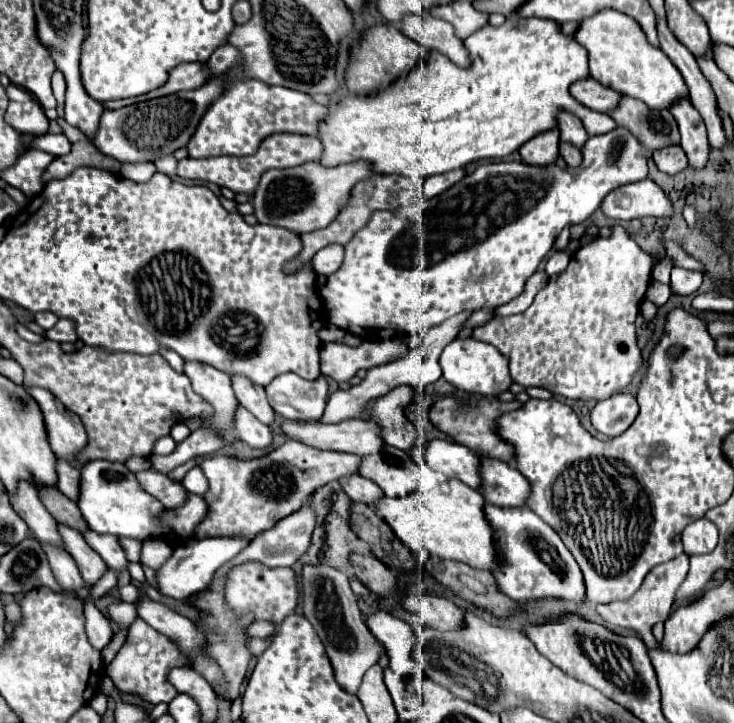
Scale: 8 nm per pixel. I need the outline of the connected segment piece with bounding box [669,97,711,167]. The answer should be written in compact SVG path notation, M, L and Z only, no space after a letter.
M681 97L681 99L673 101L669 111L673 113L673 117L679 125L681 149L685 151L685 155L689 159L689 165L691 167L705 167L705 163L709 159L711 145L709 145L707 129L703 125L701 115L691 105L689 97Z

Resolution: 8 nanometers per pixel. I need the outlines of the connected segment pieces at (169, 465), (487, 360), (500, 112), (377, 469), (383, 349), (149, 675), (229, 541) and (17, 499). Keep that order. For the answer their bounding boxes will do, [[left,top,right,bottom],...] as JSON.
[[151,427,225,475],[441,337,511,397],[317,17,617,177],[359,445,421,497],[321,341,409,381],[105,619,191,705],[157,537,247,601],[9,481,63,547]]

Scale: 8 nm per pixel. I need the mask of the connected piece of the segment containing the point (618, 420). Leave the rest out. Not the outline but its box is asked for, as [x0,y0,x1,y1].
[591,393,639,437]

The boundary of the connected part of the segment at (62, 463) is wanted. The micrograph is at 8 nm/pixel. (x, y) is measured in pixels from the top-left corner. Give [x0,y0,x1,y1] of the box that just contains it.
[57,457,81,501]

